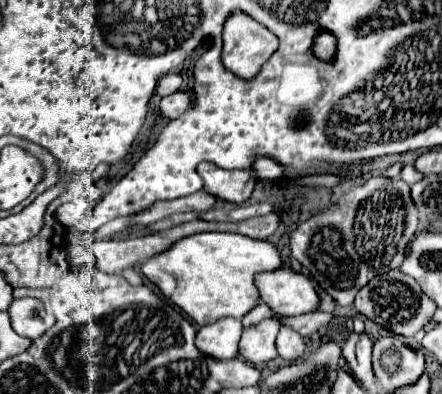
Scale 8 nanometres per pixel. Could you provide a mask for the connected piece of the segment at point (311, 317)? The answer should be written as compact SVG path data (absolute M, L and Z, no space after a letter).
M317 311L317 313L309 313L305 317L291 317L291 319L285 319L285 317L275 317L281 325L285 327L291 327L295 329L301 337L309 337L311 333L319 331L321 327L329 325L329 321L333 319L331 313L323 313L323 311Z

